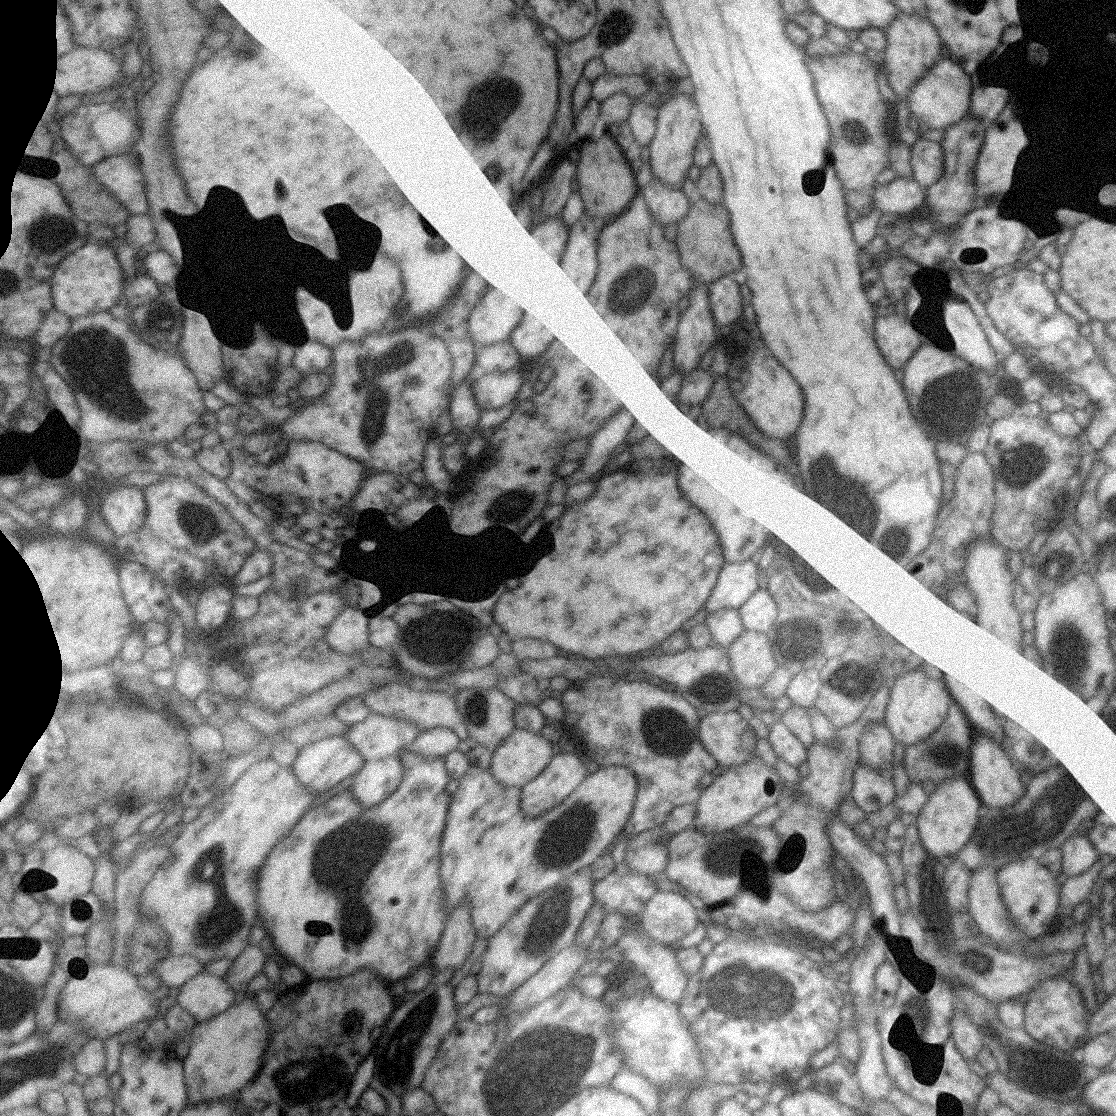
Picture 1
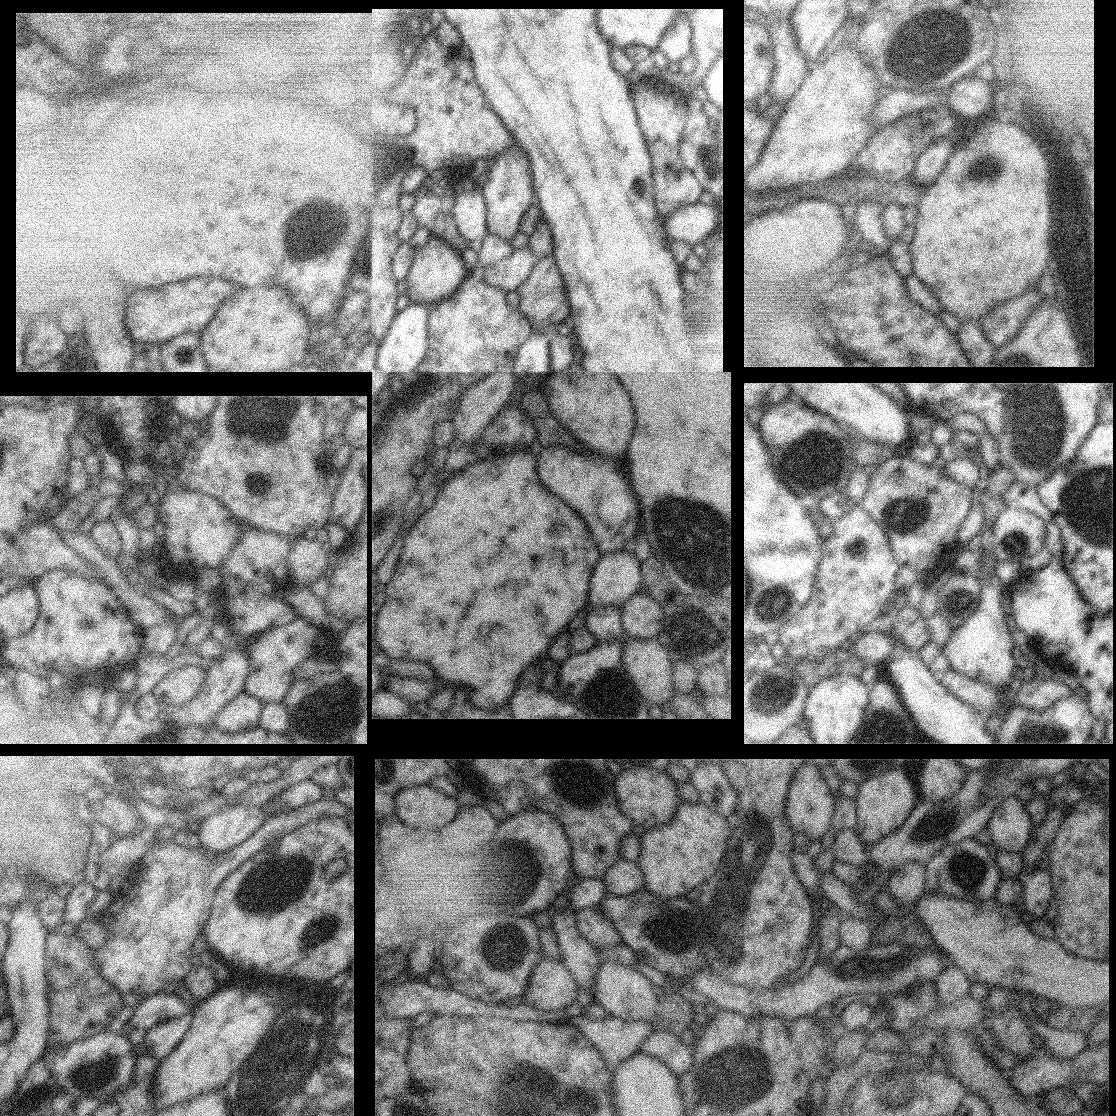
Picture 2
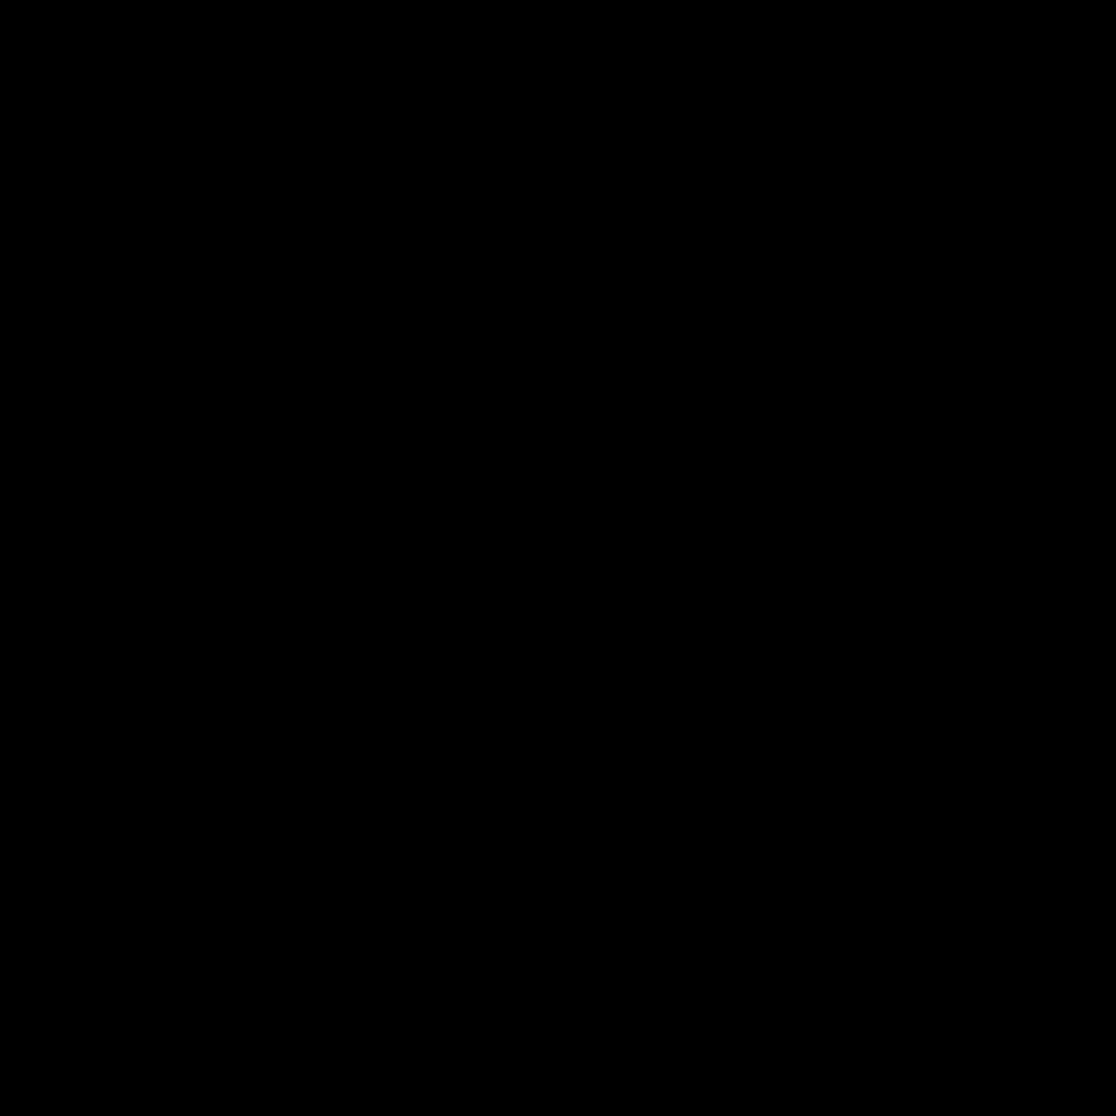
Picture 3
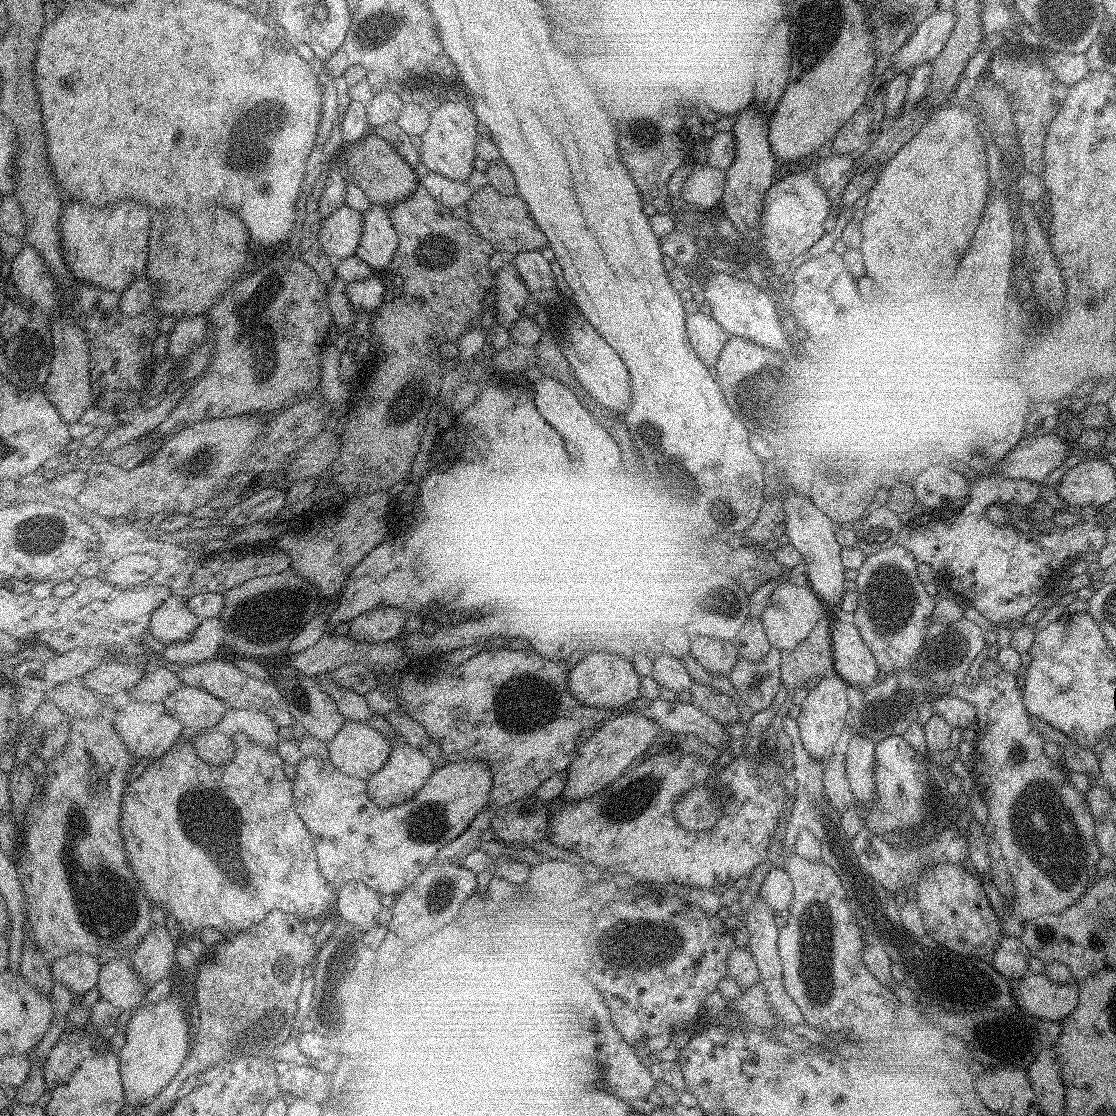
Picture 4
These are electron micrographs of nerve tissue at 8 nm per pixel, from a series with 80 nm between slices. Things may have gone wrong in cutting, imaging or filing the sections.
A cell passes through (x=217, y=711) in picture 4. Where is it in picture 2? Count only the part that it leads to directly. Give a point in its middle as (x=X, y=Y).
(x=305, y=793)

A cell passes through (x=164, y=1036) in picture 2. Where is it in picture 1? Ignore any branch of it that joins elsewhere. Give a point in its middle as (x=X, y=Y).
(x=204, y=996)

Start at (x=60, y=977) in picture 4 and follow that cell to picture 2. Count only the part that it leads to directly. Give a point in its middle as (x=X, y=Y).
(x=161, y=1007)

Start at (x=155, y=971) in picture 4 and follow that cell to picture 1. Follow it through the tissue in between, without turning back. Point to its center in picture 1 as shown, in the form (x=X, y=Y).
(x=248, y=965)

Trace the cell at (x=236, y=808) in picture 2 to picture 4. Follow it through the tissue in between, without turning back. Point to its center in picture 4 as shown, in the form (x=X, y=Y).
(x=145, y=728)

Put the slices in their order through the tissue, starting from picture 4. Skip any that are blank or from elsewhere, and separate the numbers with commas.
4, 1, 2

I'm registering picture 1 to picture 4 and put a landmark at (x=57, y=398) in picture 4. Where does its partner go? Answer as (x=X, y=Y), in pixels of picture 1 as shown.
(x=190, y=363)

